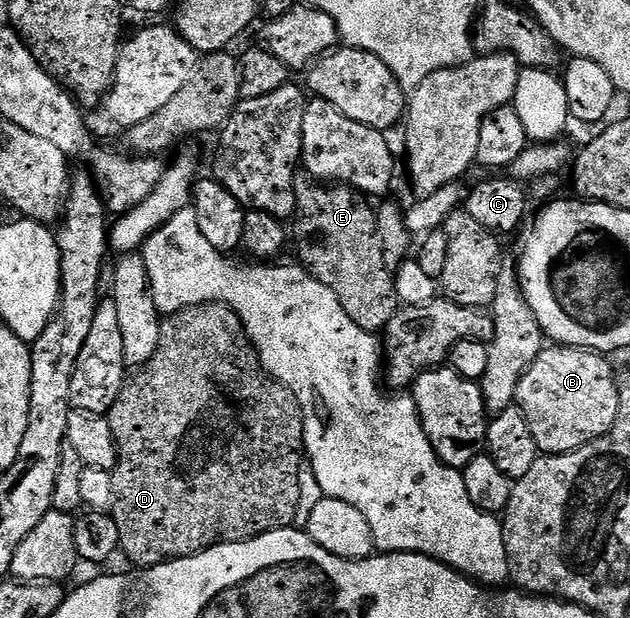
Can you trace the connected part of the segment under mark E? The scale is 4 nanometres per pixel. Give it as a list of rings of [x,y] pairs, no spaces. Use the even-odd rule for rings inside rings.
[[[300,174],[296,178],[296,214],[294,225],[304,236],[317,236],[320,240],[308,240],[300,248],[300,260],[305,272],[308,272],[322,286],[330,286],[342,302],[342,310],[354,318],[362,330],[376,334],[388,323],[394,314],[399,312],[402,305],[396,293],[396,281],[391,268],[384,267],[382,246],[376,237],[376,208],[368,205],[363,192],[355,188],[345,188],[342,184],[329,184],[327,182],[313,182],[307,175]]]

